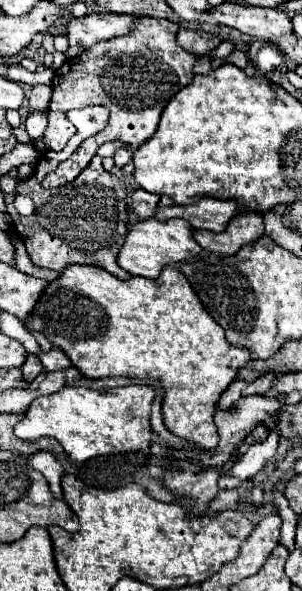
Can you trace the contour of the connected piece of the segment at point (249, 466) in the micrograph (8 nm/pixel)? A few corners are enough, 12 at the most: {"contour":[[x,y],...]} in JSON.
{"contour":[[278,433],[250,445],[240,461],[220,477],[218,485],[240,487],[274,457]]}

